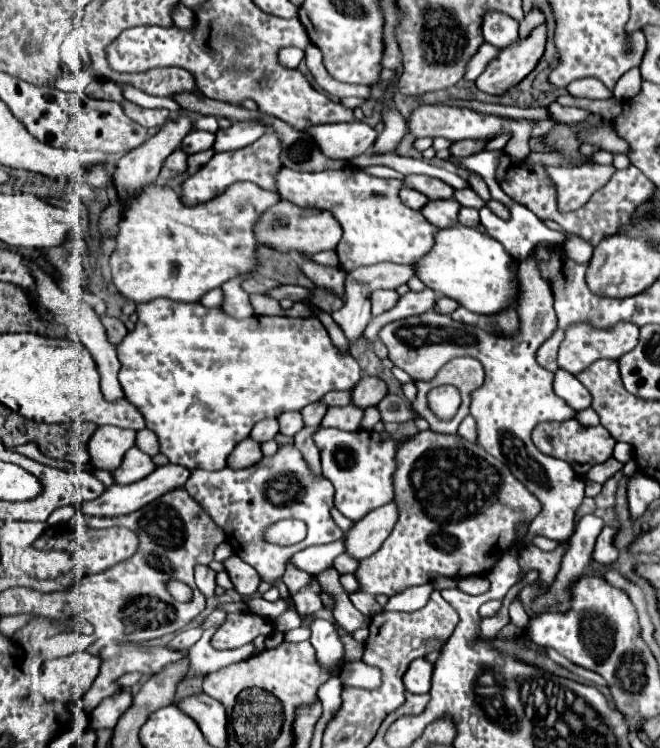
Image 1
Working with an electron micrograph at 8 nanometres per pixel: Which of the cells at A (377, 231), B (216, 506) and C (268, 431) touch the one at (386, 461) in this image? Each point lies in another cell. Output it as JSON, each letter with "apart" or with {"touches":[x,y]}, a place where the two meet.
{"A":"apart","B":{"touches":[332,486]},"C":"apart"}

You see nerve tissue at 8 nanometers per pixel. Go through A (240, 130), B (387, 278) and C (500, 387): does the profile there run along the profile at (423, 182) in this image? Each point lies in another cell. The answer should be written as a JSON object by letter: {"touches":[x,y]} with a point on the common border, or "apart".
{"A":"apart","B":"apart","C":"apart"}

